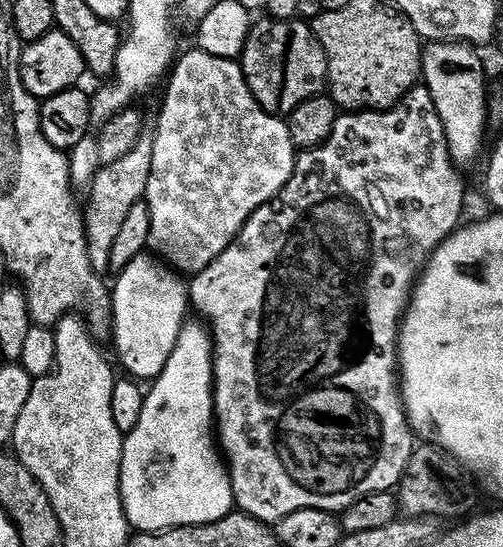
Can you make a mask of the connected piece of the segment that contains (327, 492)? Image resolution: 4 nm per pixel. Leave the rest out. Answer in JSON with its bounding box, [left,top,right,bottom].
[189,83,463,523]

